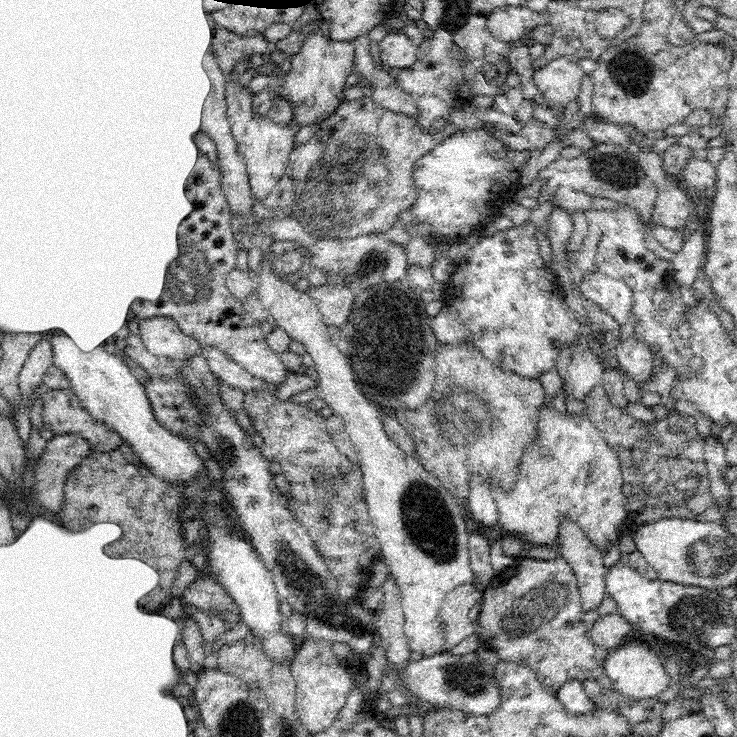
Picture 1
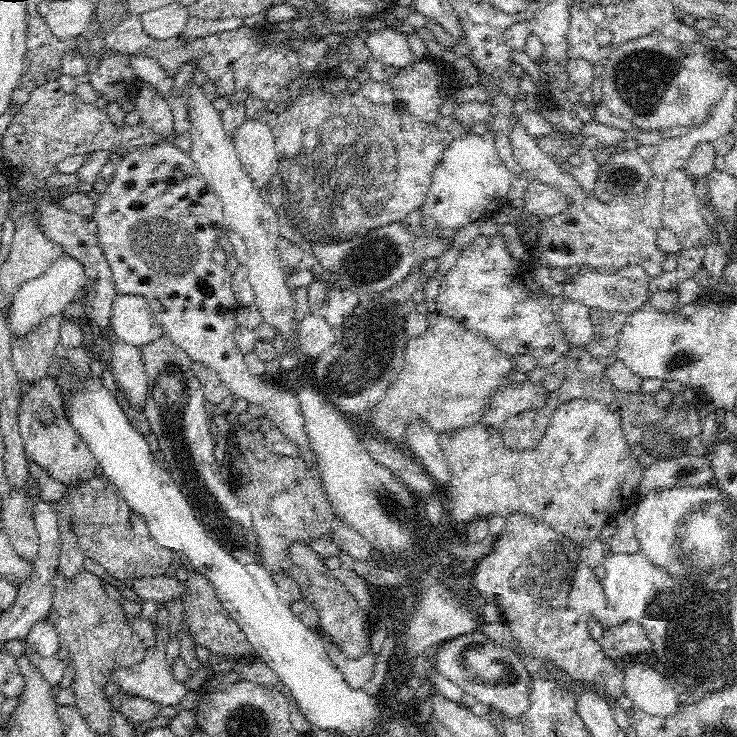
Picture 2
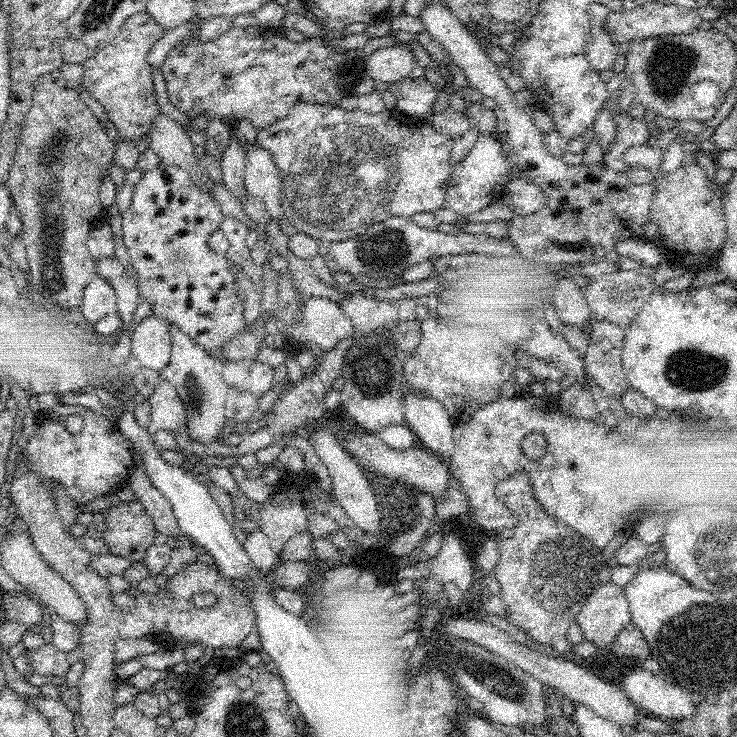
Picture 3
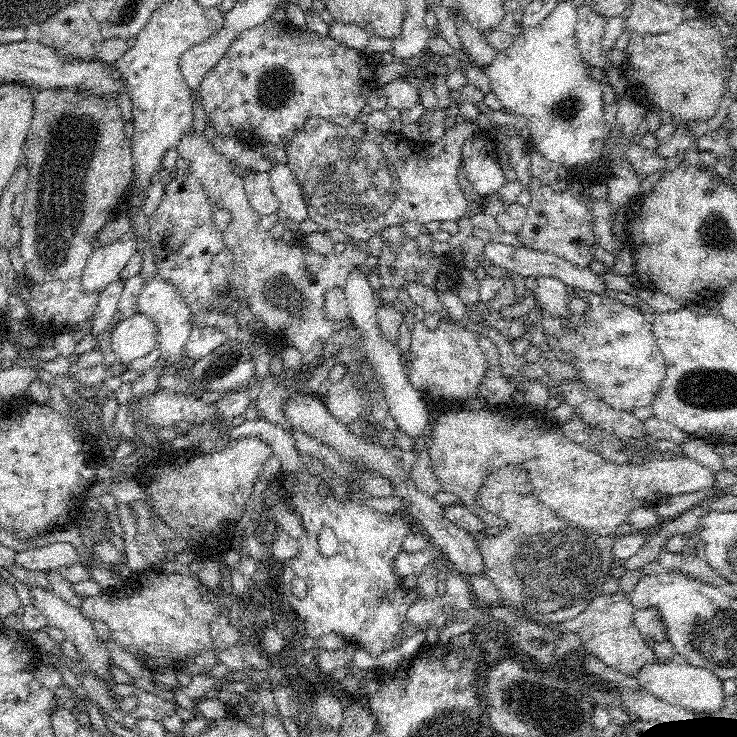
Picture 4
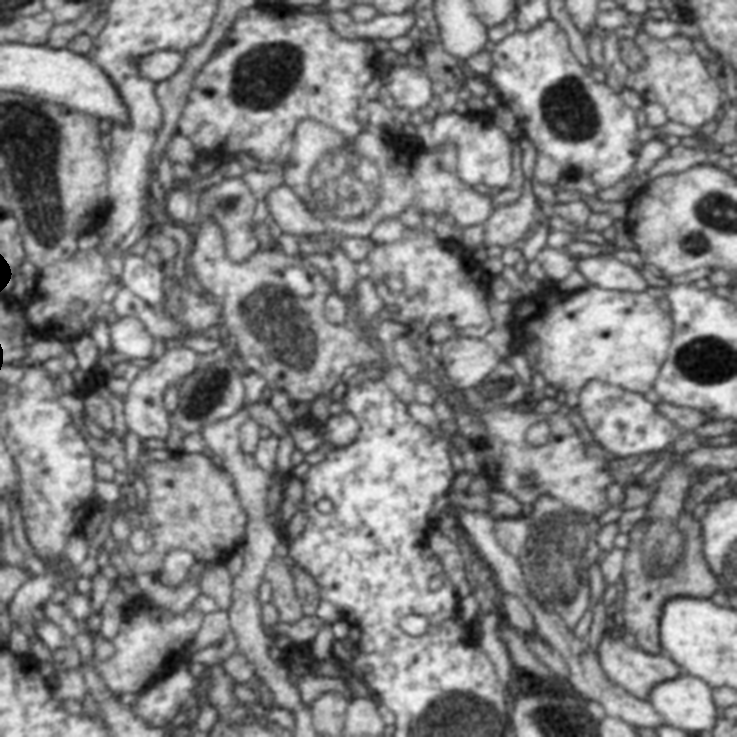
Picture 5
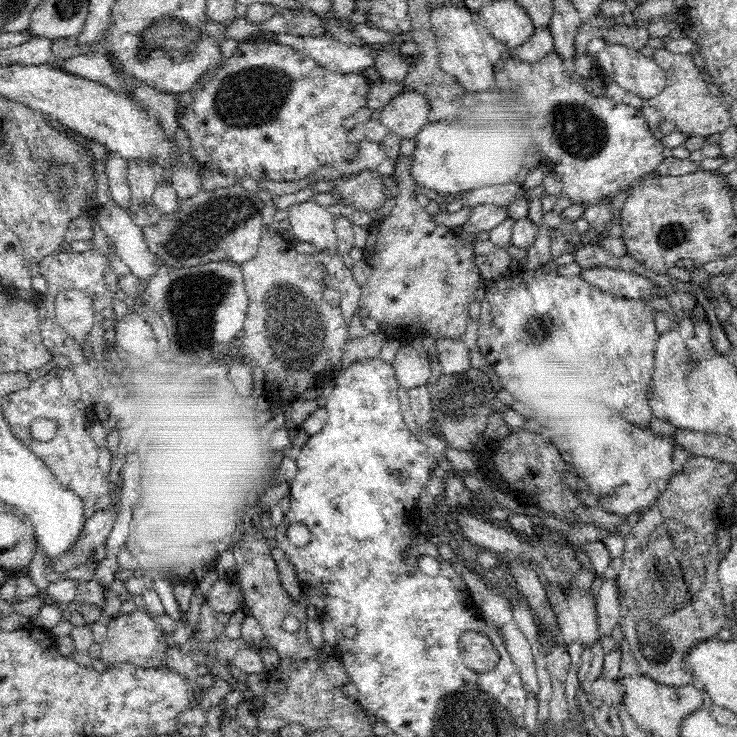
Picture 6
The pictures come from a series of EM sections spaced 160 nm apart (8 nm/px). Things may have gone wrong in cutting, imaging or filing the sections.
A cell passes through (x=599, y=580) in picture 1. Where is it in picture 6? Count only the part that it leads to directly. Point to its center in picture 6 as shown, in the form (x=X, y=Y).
(x=656, y=710)

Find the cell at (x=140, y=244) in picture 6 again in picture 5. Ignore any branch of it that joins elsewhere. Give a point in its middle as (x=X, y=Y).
(x=148, y=282)

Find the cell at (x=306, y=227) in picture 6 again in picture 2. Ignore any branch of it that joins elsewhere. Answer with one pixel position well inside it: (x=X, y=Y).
(x=254, y=141)

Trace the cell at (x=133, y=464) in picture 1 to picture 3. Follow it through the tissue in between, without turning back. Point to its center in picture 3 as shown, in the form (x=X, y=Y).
(x=131, y=530)

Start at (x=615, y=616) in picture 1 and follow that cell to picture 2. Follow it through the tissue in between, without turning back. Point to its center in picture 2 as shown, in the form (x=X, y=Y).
(x=629, y=638)

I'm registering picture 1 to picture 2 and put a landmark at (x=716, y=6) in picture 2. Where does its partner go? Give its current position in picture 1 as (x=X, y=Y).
(x=715, y=1)

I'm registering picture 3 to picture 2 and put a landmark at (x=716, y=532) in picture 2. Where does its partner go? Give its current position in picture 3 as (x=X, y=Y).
(x=730, y=545)

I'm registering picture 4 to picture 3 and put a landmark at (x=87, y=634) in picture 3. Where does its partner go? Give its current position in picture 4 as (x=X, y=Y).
(x=69, y=627)

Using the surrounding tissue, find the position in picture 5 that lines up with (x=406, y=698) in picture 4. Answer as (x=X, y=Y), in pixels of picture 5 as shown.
(x=420, y=679)

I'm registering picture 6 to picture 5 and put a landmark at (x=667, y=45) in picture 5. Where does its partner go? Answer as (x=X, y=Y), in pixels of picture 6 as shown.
(x=677, y=61)

